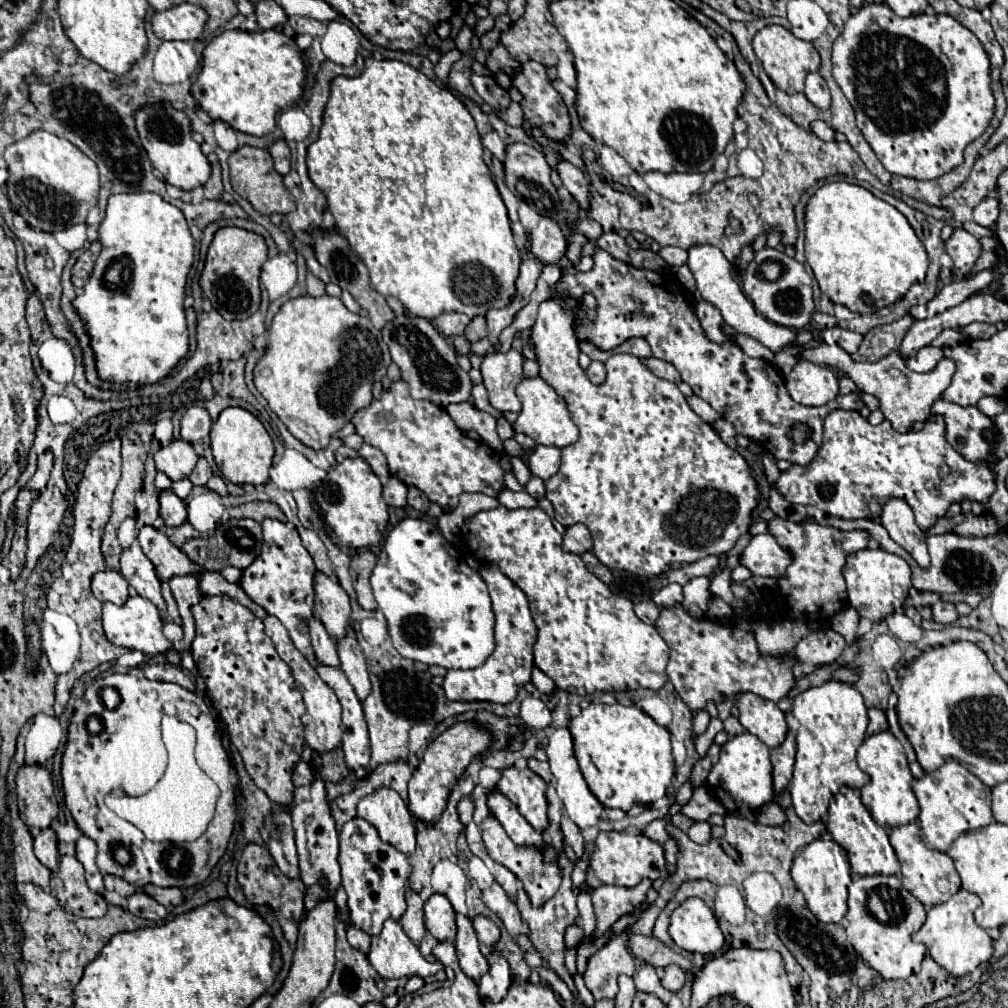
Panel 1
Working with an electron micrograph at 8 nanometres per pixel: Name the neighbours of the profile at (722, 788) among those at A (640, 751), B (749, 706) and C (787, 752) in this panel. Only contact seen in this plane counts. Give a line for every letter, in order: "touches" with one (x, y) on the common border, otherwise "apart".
A: apart
B: touches (759, 739)
C: touches (771, 772)

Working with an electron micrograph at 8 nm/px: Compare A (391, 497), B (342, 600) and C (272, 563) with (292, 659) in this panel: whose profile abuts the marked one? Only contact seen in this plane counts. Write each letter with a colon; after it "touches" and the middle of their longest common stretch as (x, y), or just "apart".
A: apart
B: apart
C: touches (292, 640)

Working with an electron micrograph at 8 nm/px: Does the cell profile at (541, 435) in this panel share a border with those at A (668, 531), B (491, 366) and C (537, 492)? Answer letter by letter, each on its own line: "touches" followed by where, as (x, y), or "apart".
A: touches (567, 408)
B: touches (517, 395)
C: apart

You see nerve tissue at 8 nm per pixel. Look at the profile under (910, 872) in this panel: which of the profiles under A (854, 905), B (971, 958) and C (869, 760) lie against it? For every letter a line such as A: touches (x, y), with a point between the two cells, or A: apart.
A: touches (911, 893)
B: touches (946, 900)
C: touches (902, 824)

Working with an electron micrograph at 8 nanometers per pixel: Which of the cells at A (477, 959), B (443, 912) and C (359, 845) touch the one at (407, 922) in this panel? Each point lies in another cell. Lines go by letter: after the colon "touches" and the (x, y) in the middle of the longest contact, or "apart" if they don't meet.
A: apart
B: touches (423, 917)
C: touches (405, 902)

